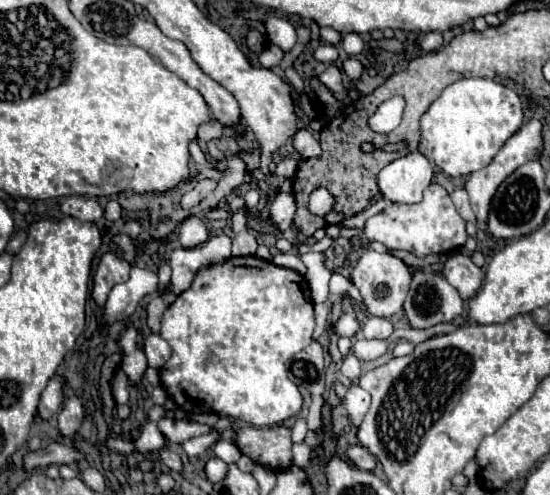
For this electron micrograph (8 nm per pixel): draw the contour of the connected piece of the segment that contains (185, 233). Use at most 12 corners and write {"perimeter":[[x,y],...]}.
{"perimeter":[[199,217],[179,225],[179,241],[185,249],[209,239],[209,231]]}

